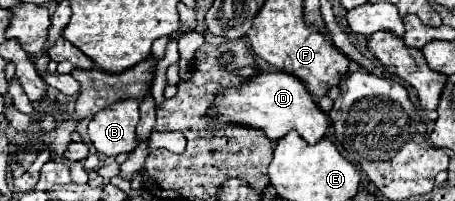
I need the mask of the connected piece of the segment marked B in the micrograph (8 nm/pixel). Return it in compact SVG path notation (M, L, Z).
M125 99L109 105L107 109L93 115L89 123L89 139L97 153L119 155L131 153L137 147L137 123L139 123L139 101Z

